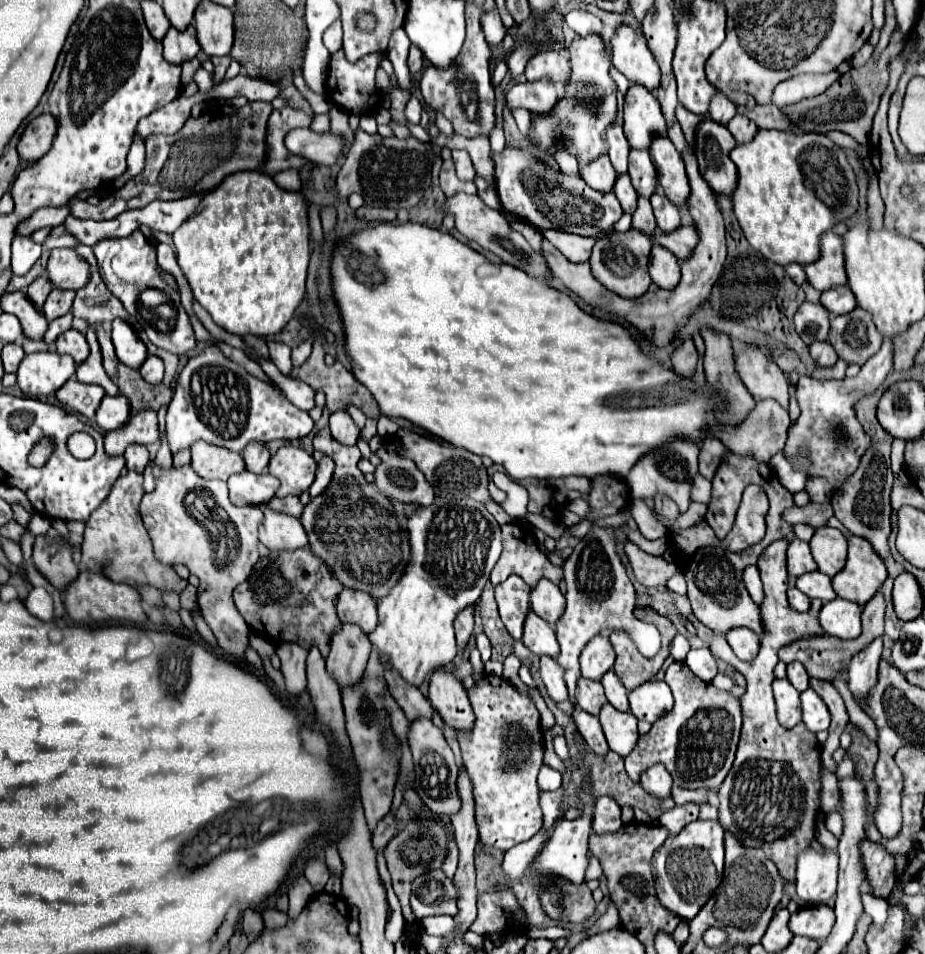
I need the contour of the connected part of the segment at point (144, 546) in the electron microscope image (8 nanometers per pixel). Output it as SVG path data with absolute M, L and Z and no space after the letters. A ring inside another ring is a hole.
M128 471L124 477L118 477L114 491L106 497L106 503L94 511L86 523L84 541L82 541L82 563L90 569L100 569L116 583L136 585L154 585L156 589L172 589L180 593L186 587L186 581L176 575L172 565L164 565L156 559L148 533L144 531L138 505L142 499L142 475Z

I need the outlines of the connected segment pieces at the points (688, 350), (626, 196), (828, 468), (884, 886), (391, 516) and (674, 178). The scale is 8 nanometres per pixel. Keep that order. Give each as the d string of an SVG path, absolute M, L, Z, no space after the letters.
M688 337L688 339L682 341L682 345L678 349L674 349L674 353L672 353L672 367L680 375L692 375L694 367L696 367L696 359L698 359L698 353L696 353L694 341Z
M618 175L616 179L616 185L614 185L614 193L622 205L622 209L626 213L632 213L634 207L636 207L636 199L638 199L638 193L634 191L632 183L630 183L630 175Z
M886 337L880 351L862 365L860 373L854 379L846 377L842 381L820 381L814 377L800 377L796 383L800 417L790 427L784 453L792 457L798 453L798 449L804 449L806 457L812 461L810 467L812 477L820 475L834 483L838 479L844 479L846 475L852 475L858 469L860 457L870 447L870 437L856 419L854 401L858 399L858 395L874 391L892 371L892 367L894 367L894 343Z
M864 841L862 861L870 883L870 895L878 899L888 899L894 887L894 857L884 847Z
M324 427L314 437L314 449L330 455L336 463L336 471L326 495L312 499L300 517L308 533L310 547L322 561L328 563L344 587L362 589L374 599L380 599L400 579L410 557L406 515L398 513L382 493L364 481L356 467L360 459L358 447L338 443L330 435L330 429Z
M654 137L650 145L650 157L658 171L658 183L664 189L664 195L674 203L682 205L688 199L690 187L684 171L684 163L674 143L668 137Z

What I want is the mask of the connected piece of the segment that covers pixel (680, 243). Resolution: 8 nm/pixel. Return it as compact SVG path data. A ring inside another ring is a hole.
M682 225L678 227L678 233L672 233L672 231L666 233L656 229L652 239L656 239L658 245L672 251L678 259L686 259L686 255L690 255L692 247L698 243L698 233L694 231L694 225Z

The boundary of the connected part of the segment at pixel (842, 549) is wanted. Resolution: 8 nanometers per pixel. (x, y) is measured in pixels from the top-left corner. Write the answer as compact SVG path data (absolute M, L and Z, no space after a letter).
M832 527L816 529L812 541L812 557L818 563L818 571L834 577L846 563L846 537Z

